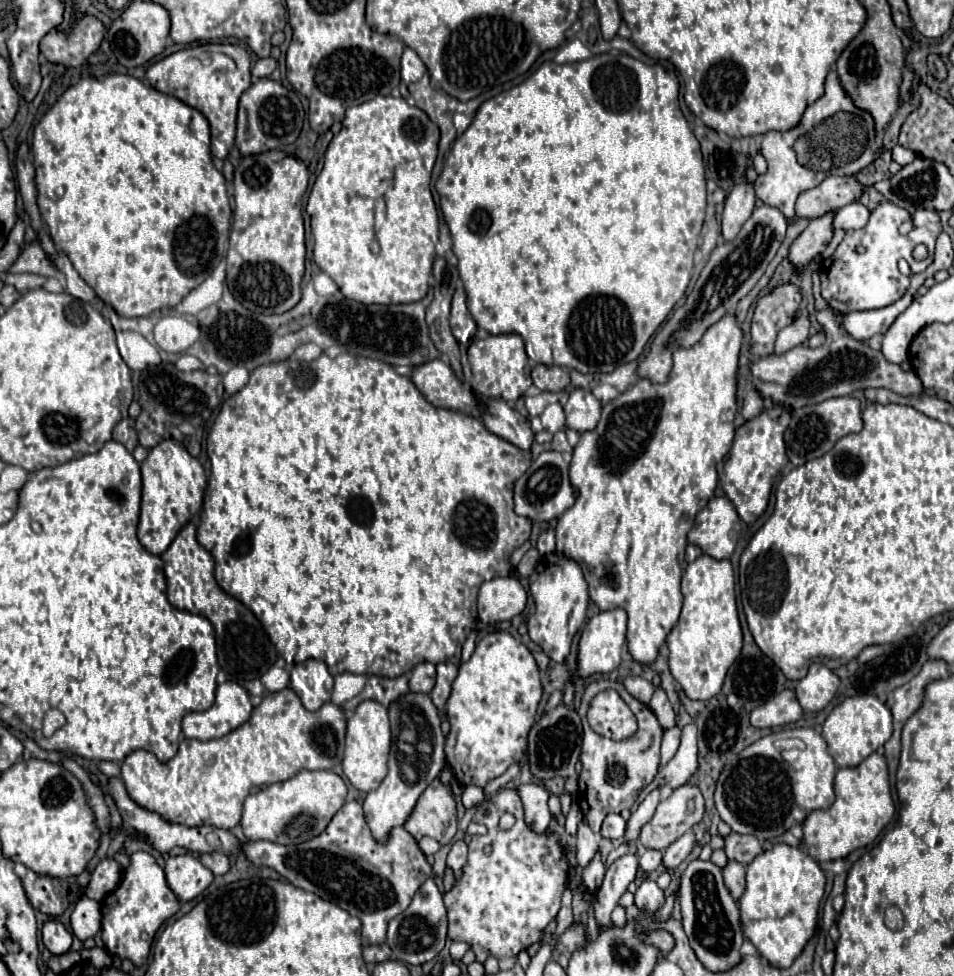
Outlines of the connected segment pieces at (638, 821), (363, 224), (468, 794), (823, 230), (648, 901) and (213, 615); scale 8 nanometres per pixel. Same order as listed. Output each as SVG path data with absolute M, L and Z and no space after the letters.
M654 790L644 798L644 802L638 806L638 810L632 812L622 842L636 842L638 840L644 824L648 824L648 820L652 820L658 802L660 802L660 790Z
M376 96L346 110L342 130L328 144L324 168L312 186L306 212L312 218L314 262L332 276L348 300L360 300L362 304L408 304L426 296L434 246L439 239L438 210L430 192L438 140L438 126L404 98Z
M466 786L464 794L462 794L462 802L466 808L472 808L472 806L484 802L484 798L486 798L486 794L480 786Z
M832 214L814 218L808 224L808 228L794 240L788 254L788 260L792 262L798 274L802 274L818 254L822 254L830 238L832 238Z
M650 878L638 886L634 896L636 896L636 908L646 912L656 912L664 904L664 892Z
M186 524L170 548L162 554L164 575L166 578L166 596L168 602L192 614L200 614L208 618L218 634L218 664L220 668L236 680L254 680L260 678L276 660L278 654L264 632L258 618L236 598L228 596L214 580L214 560L206 548L202 548L196 540L196 526Z

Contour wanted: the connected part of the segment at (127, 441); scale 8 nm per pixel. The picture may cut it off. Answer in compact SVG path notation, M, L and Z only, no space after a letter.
M124 418L120 424L116 424L112 438L120 444L124 444L128 448L128 452L132 452L138 446L138 438L136 438L136 428L134 428L134 420L132 418Z

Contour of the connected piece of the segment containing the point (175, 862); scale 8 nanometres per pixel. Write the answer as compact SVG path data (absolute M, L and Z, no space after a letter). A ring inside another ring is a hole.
M170 856L166 860L164 872L170 890L180 902L194 900L214 880L214 874L192 856Z

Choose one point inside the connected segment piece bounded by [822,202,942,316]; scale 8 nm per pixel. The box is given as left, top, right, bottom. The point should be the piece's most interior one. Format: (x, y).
(852, 281)

